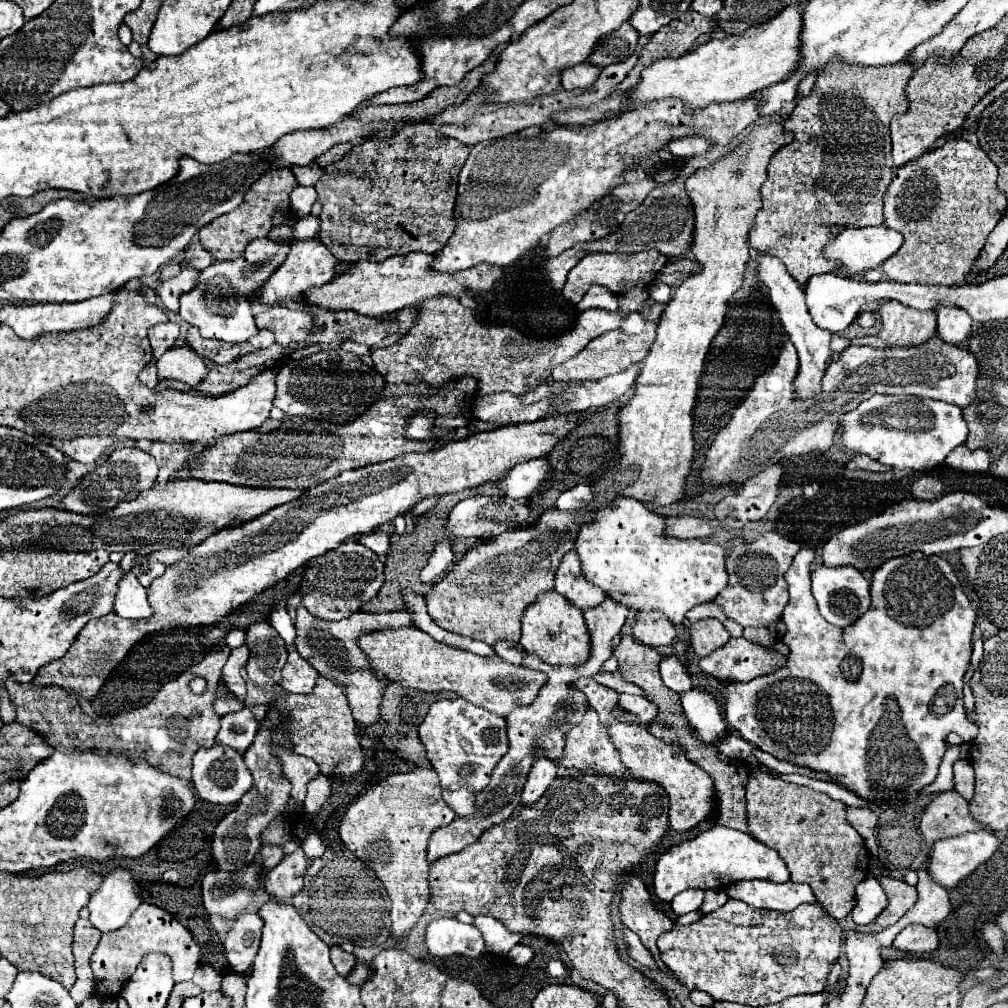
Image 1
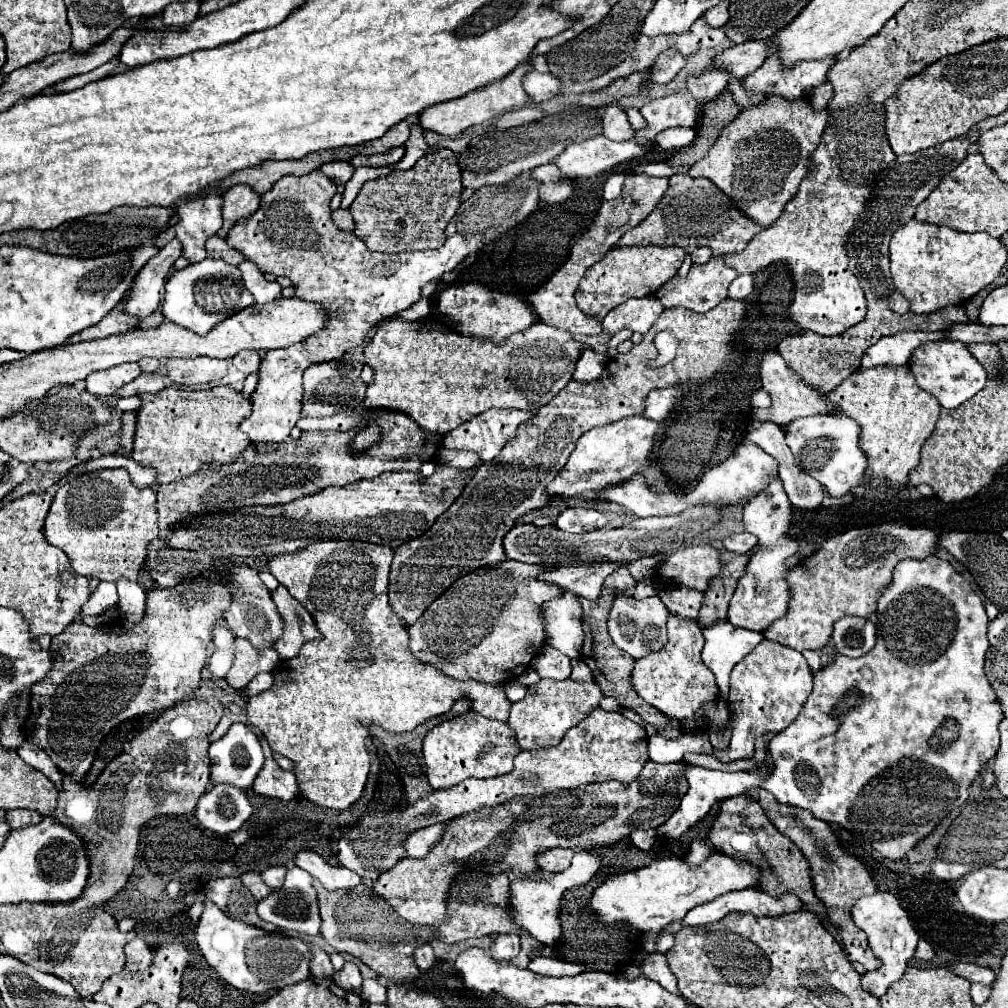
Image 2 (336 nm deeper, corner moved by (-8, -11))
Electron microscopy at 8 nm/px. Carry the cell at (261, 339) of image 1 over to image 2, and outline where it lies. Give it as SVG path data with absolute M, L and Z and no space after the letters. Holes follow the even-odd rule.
M245 351L245 353L237 353L237 357L233 357L233 365L243 371L245 375L251 375L251 373L257 373L259 369L259 353L253 353L253 351Z

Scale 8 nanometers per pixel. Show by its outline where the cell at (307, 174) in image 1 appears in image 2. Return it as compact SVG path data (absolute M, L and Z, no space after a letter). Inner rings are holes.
M333 161L333 163L325 163L323 167L321 167L321 171L331 179L331 181L335 181L335 185L345 185L349 179L351 179L351 175L353 175L353 167L351 167L351 163L347 163L347 161Z

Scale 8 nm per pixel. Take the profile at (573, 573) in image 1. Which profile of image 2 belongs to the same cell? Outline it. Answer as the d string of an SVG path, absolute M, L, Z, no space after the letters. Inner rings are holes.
M563 593L561 599L543 605L547 643L571 659L581 657L583 645L583 609L575 593Z

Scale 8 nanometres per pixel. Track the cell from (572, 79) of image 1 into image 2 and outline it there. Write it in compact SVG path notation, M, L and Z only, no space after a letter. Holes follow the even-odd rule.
M529 71L523 77L523 89L531 95L535 103L553 99L555 95L561 93L563 81L559 77L553 77L551 73L539 73L539 71Z

